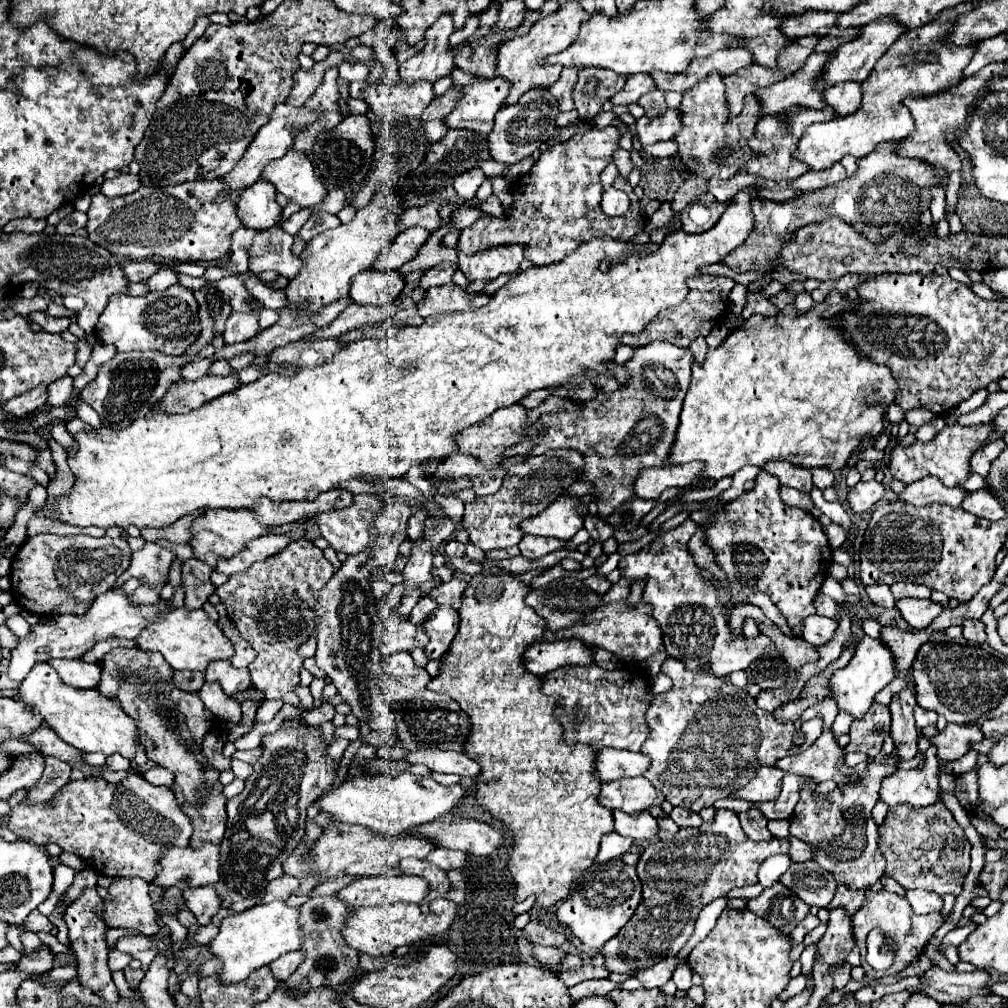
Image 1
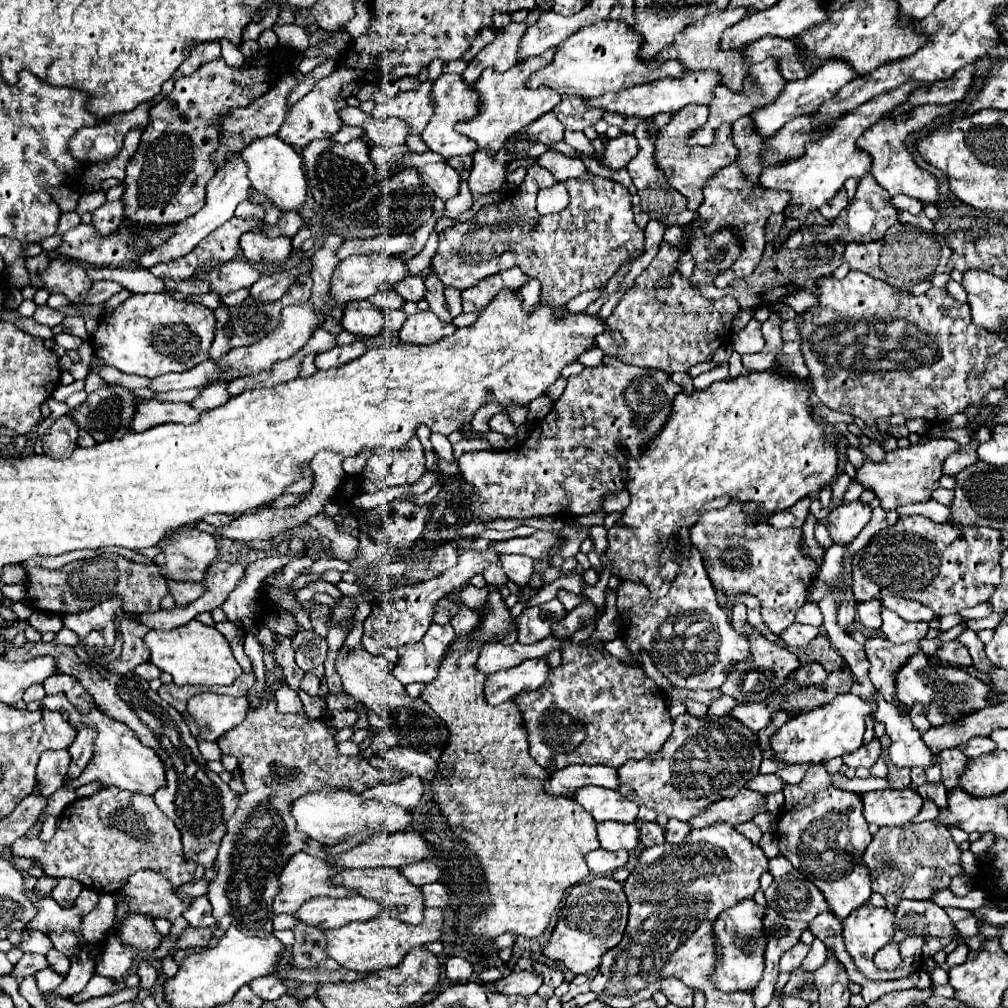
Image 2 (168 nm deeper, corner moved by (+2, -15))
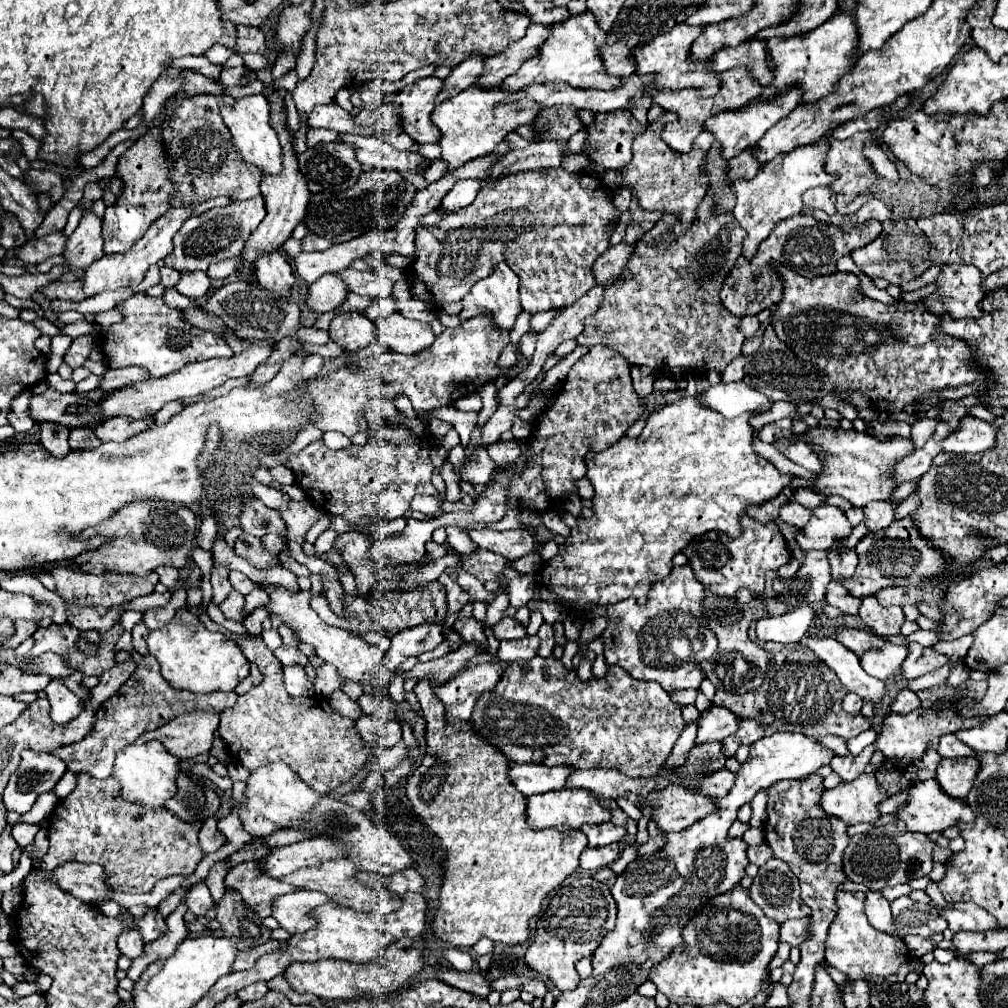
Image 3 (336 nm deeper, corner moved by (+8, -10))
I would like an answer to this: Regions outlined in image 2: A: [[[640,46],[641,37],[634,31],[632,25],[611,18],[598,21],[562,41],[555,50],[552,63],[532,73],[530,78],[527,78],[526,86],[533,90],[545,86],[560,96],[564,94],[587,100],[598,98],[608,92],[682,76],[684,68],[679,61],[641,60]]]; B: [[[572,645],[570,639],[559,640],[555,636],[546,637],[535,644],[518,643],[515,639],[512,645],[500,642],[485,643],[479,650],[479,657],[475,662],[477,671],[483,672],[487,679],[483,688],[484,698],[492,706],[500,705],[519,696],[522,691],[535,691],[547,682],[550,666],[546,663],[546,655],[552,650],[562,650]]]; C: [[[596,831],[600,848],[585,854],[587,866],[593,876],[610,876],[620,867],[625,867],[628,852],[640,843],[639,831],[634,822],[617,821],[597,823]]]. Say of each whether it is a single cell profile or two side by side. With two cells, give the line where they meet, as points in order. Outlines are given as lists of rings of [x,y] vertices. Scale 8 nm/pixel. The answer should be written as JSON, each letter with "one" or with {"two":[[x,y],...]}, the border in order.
{"A":"one","B":{"two":[[544,659],[530,658],[523,660],[517,665],[486,675]]},"C":{"two":[[600,848],[612,851],[622,848],[627,852]]}}

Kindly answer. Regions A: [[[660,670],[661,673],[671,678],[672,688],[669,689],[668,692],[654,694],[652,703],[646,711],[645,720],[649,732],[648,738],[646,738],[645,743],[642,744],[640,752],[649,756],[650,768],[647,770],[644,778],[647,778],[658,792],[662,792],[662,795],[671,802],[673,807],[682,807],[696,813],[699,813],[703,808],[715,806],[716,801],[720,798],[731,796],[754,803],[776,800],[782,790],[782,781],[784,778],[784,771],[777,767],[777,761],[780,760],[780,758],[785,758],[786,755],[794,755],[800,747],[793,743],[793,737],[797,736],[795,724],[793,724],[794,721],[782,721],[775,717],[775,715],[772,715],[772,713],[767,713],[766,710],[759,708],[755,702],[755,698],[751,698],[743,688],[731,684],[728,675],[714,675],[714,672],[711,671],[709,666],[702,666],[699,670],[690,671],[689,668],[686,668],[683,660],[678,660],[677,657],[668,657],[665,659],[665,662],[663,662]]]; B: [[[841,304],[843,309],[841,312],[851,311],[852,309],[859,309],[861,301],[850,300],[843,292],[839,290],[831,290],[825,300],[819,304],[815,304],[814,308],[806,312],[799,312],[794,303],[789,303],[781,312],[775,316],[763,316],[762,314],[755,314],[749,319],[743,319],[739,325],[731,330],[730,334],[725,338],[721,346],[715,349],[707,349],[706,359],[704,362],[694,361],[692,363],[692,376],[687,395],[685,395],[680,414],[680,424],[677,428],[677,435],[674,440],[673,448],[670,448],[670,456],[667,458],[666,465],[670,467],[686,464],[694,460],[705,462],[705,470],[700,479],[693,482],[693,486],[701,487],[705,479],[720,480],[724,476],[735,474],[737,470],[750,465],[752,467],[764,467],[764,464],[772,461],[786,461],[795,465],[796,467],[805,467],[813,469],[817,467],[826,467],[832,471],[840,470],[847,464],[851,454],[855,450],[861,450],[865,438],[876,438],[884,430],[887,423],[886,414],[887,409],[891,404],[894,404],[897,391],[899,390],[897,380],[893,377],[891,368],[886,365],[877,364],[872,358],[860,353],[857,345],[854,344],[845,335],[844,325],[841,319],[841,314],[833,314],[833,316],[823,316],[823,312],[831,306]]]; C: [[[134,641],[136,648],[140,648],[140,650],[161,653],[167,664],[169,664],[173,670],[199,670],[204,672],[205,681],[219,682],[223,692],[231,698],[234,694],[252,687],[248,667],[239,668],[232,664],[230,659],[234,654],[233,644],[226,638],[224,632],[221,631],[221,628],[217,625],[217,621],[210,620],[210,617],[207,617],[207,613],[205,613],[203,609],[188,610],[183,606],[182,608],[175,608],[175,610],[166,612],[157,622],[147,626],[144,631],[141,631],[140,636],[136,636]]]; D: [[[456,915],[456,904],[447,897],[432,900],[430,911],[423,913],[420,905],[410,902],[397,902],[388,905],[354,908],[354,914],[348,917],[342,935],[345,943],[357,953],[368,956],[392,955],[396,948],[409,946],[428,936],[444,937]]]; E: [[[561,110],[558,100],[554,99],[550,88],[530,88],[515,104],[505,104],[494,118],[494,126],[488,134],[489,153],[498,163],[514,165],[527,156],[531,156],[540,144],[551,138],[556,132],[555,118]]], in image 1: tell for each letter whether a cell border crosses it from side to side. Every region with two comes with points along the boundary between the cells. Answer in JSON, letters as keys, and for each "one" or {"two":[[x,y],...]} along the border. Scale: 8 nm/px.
{"A":{"two":[[775,765],[762,765],[756,774],[732,795]]},"B":"one","C":{"two":[[229,659],[214,659],[204,670],[204,673]]},"D":"one","E":"one"}

